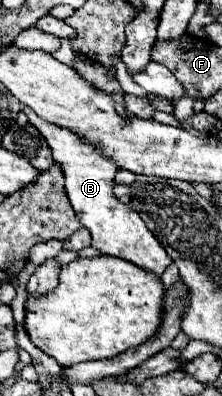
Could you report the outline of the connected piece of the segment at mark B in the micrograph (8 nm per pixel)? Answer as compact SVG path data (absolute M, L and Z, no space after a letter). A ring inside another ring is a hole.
M22 108L22 112L28 116L28 122L46 138L54 162L62 168L64 174L64 190L66 196L80 218L82 226L90 230L92 234L92 246L106 256L116 256L126 262L132 262L134 266L152 272L154 276L162 276L162 272L172 264L172 258L162 250L160 242L150 234L142 218L126 204L122 204L114 196L114 174L118 168L114 162L110 162L96 146L90 146L86 140L78 138L78 134L72 134L70 130L56 126L52 122L46 122L38 118L30 108Z

